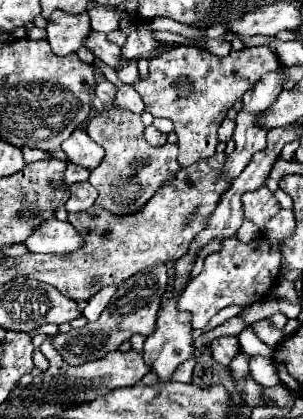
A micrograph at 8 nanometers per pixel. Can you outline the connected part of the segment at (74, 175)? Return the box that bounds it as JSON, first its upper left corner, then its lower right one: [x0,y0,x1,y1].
[65,164,89,184]

